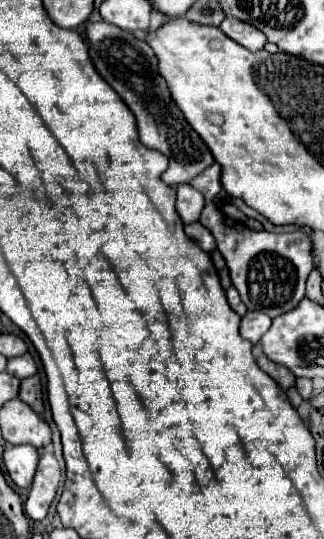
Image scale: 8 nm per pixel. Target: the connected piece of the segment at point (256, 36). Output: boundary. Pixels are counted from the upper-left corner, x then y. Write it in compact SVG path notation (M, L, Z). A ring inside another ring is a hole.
M226 17L220 25L222 33L228 35L232 41L236 41L238 45L250 49L250 51L260 51L266 43L266 37L252 25L244 23L244 21L238 21L234 17Z

